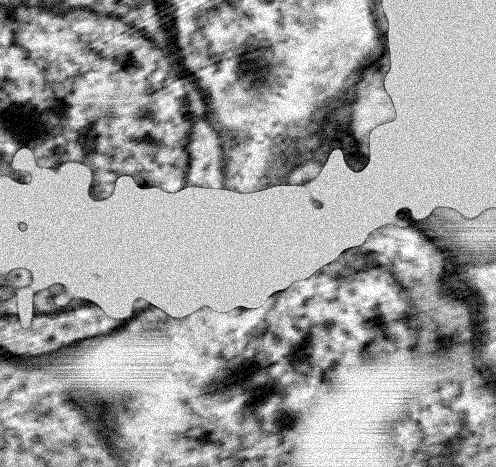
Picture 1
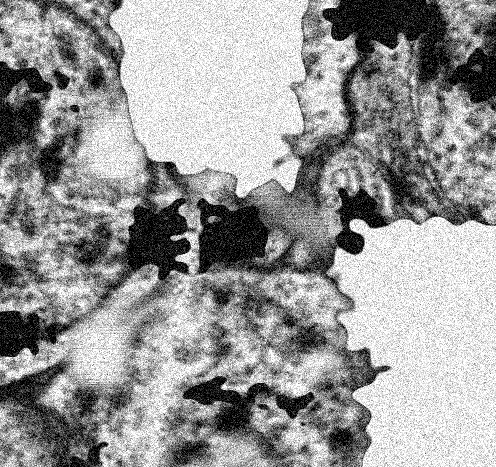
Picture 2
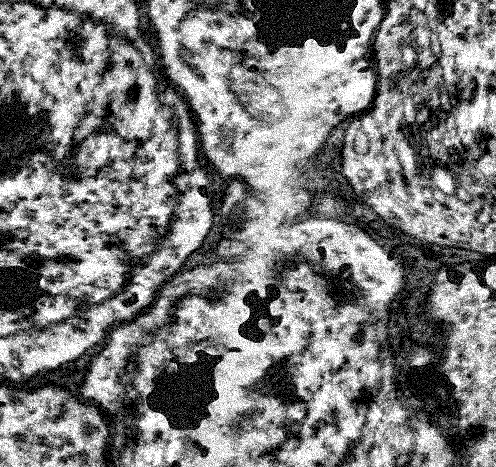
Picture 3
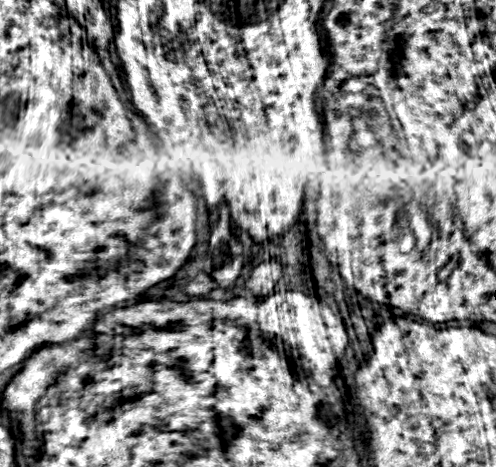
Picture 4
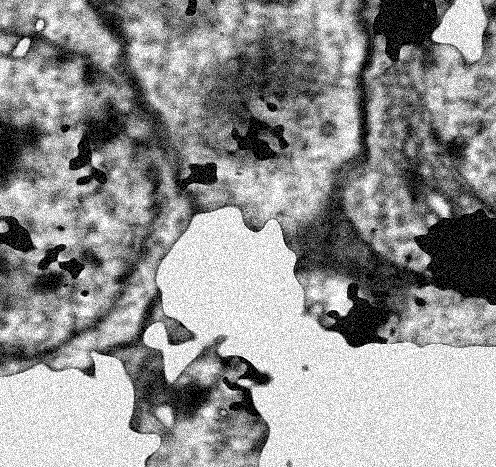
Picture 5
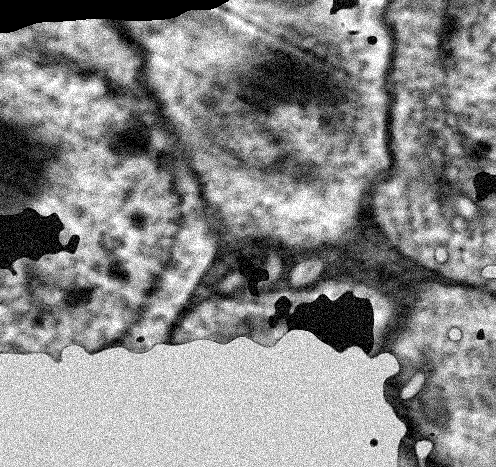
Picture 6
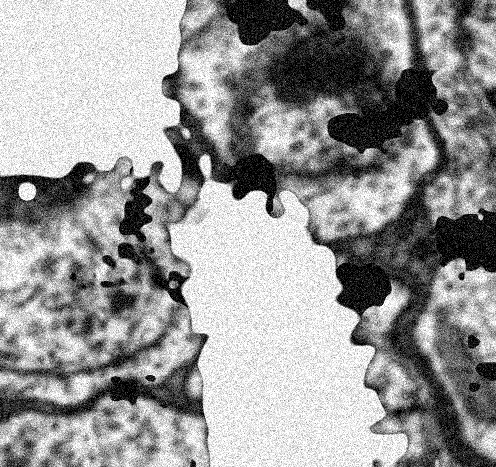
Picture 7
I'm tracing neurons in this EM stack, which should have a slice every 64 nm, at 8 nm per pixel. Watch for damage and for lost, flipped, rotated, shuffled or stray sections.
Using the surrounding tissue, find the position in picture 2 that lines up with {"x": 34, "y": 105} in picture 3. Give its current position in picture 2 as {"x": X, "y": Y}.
{"x": 25, "y": 95}

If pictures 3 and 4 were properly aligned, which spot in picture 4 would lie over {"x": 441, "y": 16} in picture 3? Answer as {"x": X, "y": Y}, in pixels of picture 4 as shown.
{"x": 396, "y": 88}

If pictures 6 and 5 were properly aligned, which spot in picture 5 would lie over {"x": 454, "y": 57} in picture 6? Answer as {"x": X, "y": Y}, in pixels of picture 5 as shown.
{"x": 433, "y": 55}

